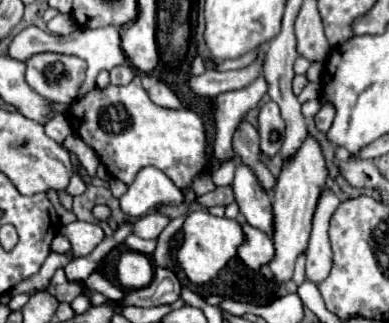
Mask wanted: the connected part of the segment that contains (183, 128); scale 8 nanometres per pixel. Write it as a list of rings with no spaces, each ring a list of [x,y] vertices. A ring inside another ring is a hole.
[[[135,76],[127,86],[95,86],[71,104],[67,116],[75,134],[97,152],[107,172],[125,184],[131,184],[143,166],[159,168],[179,188],[205,172],[207,158],[203,120],[187,108],[171,110],[153,104],[141,86],[139,76]],[[117,104],[127,114],[127,126],[121,132],[117,132]]]

